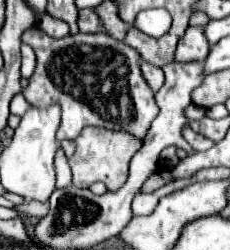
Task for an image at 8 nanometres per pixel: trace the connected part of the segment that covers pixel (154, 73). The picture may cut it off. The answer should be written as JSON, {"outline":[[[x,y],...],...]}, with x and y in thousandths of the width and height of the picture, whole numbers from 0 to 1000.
{"outline":[[[604,240],[613,248],[613,288],[622,288],[622,312],[639,320],[639,336],[657,344],[665,368],[683,368],[700,344],[709,344],[709,280],[700,272],[674,272],[665,256],[630,248],[630,240]]]}

